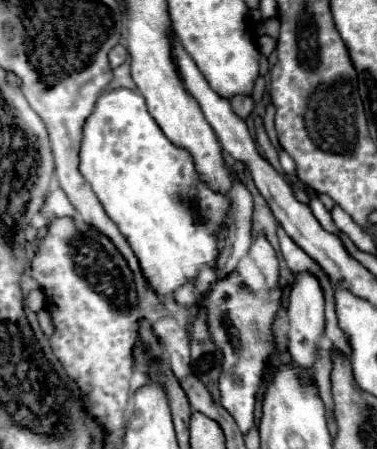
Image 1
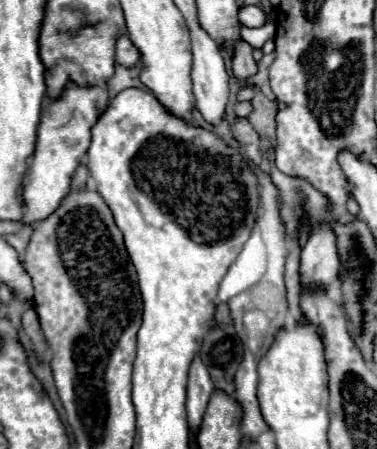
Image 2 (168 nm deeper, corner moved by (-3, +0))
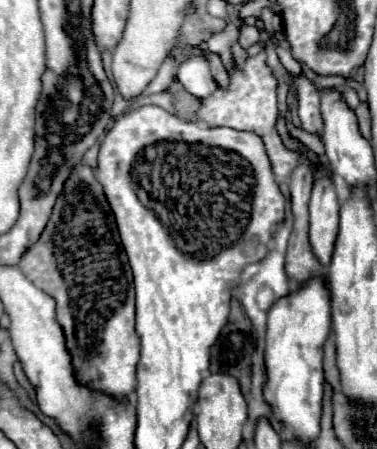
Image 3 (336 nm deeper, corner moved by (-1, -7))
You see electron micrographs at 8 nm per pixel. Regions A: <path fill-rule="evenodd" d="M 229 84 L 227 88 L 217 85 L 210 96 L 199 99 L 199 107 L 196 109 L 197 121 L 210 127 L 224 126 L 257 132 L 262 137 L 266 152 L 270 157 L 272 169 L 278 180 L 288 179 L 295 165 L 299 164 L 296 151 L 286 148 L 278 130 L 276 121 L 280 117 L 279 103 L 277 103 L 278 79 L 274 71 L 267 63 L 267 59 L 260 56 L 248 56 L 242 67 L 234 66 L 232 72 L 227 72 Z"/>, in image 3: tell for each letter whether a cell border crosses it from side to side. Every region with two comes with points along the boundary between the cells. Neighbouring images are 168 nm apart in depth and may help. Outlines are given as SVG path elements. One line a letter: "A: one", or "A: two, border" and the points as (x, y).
A: one

